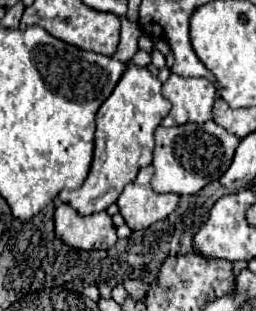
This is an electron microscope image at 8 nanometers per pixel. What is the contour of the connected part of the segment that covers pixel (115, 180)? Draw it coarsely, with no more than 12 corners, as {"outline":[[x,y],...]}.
{"outline":[[128,65],[96,115],[96,149],[78,213],[108,209],[152,163],[170,113],[160,79]]}

